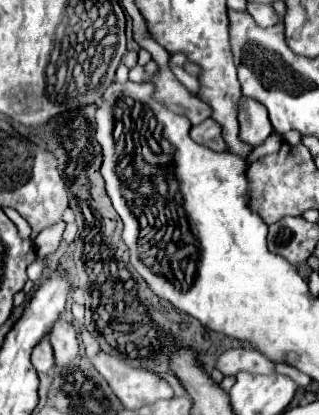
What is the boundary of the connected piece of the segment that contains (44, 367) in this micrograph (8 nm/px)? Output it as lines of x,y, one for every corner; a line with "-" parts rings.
46,337
34,347
32,365
38,373
48,373
54,367
54,351
52,351
52,345

